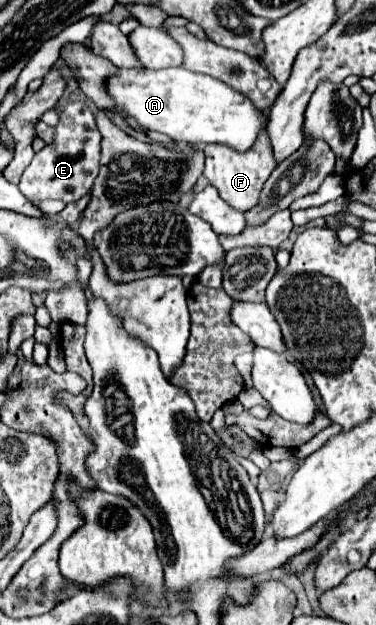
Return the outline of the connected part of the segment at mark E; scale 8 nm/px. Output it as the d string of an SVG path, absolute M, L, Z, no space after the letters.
M83 101L67 103L61 109L53 141L35 153L31 165L25 169L19 189L33 203L43 199L61 199L65 203L79 201L93 187L99 173L99 147L101 135L95 125L95 115Z

